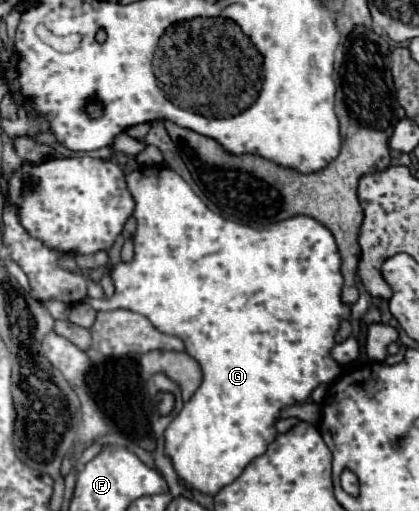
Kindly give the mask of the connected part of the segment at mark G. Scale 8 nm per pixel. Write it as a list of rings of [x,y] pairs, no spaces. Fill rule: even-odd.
[[[144,167],[144,169],[136,169],[126,177],[128,189],[136,201],[136,209],[134,209],[134,219],[138,221],[138,229],[134,235],[134,261],[130,263],[120,263],[114,267],[100,267],[100,269],[80,269],[78,263],[70,257],[70,255],[62,255],[60,267],[68,269],[72,273],[82,273],[84,277],[90,277],[94,281],[100,281],[102,275],[110,275],[114,281],[114,295],[110,299],[90,299],[90,305],[96,311],[102,309],[128,309],[128,311],[136,311],[144,317],[148,317],[152,321],[152,325],[168,335],[176,335],[184,341],[186,345],[186,353],[192,355],[204,373],[204,381],[198,387],[198,391],[194,393],[194,397],[184,403],[182,411],[172,419],[172,423],[168,425],[166,433],[164,433],[164,453],[166,457],[172,461],[178,477],[188,483],[192,489],[204,493],[204,495],[216,495],[222,487],[234,483],[234,479],[238,479],[242,475],[242,471],[260,455],[264,455],[266,447],[270,441],[274,441],[274,437],[278,435],[276,429],[272,427],[274,421],[280,417],[280,409],[292,403],[300,403],[304,399],[308,399],[308,395],[312,393],[312,389],[320,383],[332,383],[342,375],[342,367],[332,359],[330,349],[334,345],[334,335],[340,327],[340,321],[350,315],[350,305],[342,303],[340,299],[340,289],[342,289],[342,273],[340,273],[340,255],[338,255],[338,247],[334,243],[332,233],[318,221],[314,221],[312,217],[306,215],[298,215],[298,217],[290,217],[284,219],[280,223],[274,225],[266,225],[262,229],[252,229],[252,227],[244,227],[238,225],[234,221],[228,221],[216,213],[212,213],[202,201],[200,197],[190,189],[190,185],[172,169],[168,167]]]

